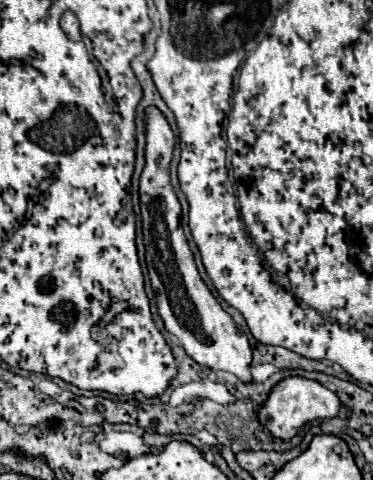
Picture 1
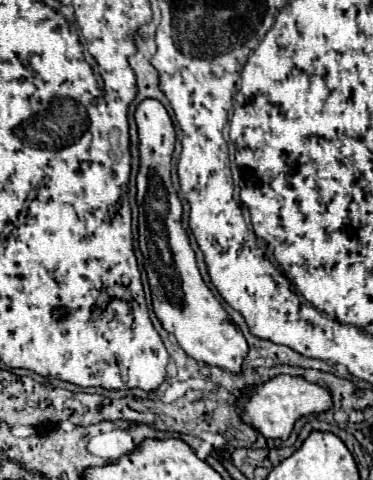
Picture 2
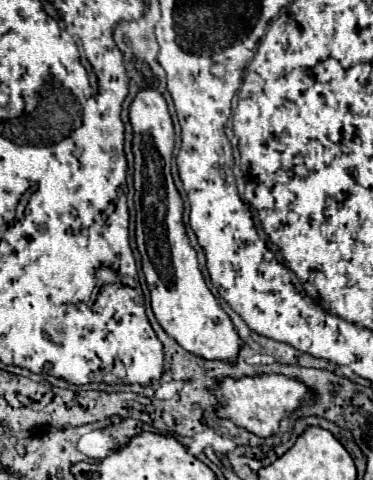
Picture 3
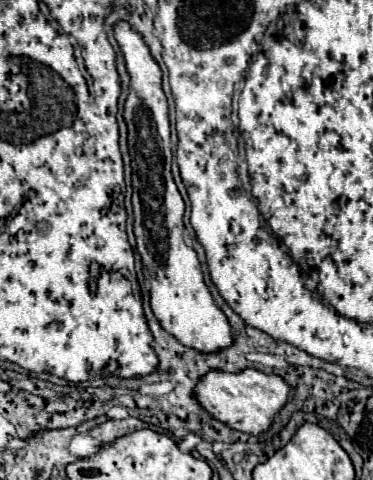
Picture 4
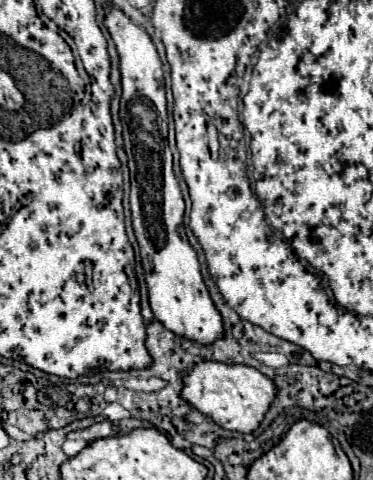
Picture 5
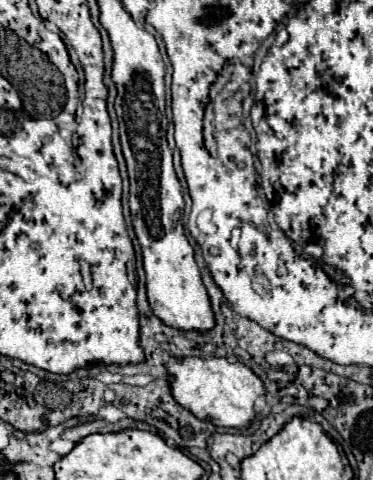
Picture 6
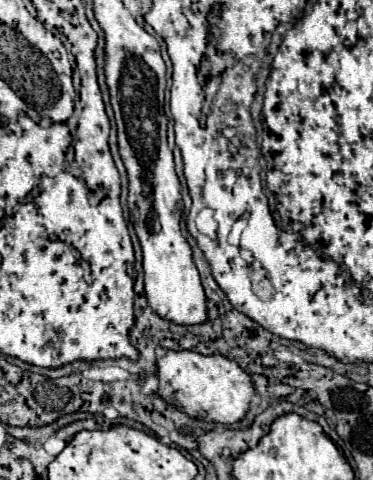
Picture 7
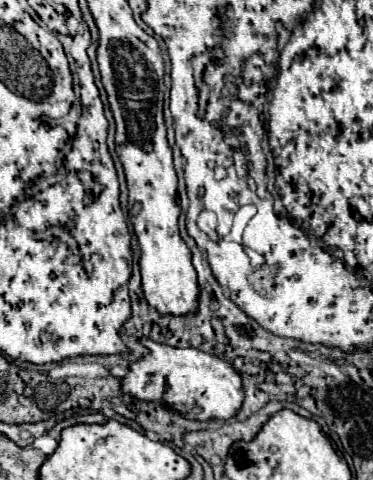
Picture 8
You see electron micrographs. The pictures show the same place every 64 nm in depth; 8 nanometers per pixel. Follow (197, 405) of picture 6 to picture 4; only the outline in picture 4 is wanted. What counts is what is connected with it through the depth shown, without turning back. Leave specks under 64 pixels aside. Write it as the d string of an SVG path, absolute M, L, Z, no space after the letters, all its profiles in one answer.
M246 368L240 372L222 372L222 370L208 370L204 376L198 378L194 386L194 398L198 404L212 414L216 420L224 422L232 430L240 430L246 434L262 434L278 410L286 404L292 388L276 374L264 374L254 368Z

